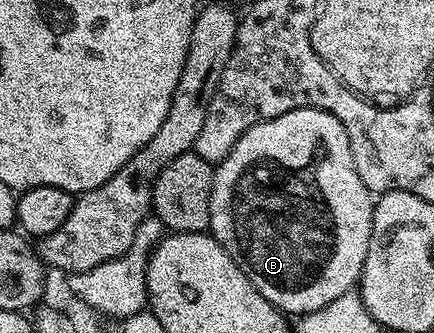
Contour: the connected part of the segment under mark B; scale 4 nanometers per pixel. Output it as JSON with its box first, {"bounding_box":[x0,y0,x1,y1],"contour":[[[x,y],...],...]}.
{"bounding_box":[208,108,374,314],"contour":[[[299,108],[293,112],[282,114],[273,120],[262,120],[259,124],[246,130],[242,138],[230,150],[225,160],[215,165],[212,178],[212,197],[210,198],[210,222],[208,227],[211,235],[234,258],[234,262],[250,278],[254,290],[266,298],[274,307],[285,314],[307,314],[314,310],[322,310],[334,298],[353,291],[357,287],[360,271],[364,268],[366,254],[370,246],[370,234],[372,233],[372,209],[374,207],[373,193],[358,178],[358,170],[354,166],[354,158],[350,154],[350,138],[346,138],[346,130],[342,130],[342,122],[334,118],[334,114],[314,110],[313,108]]]}

